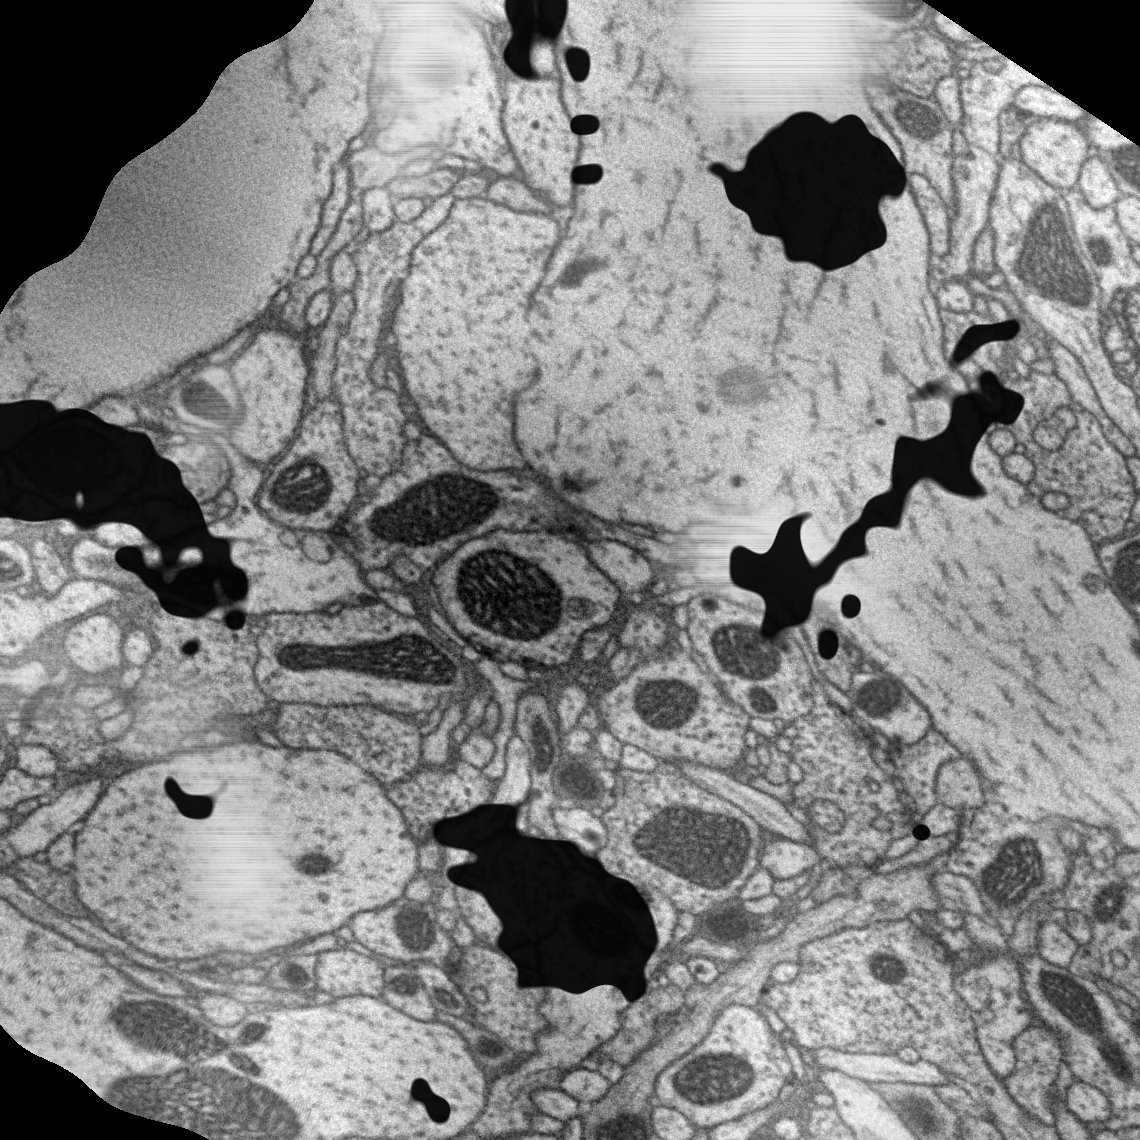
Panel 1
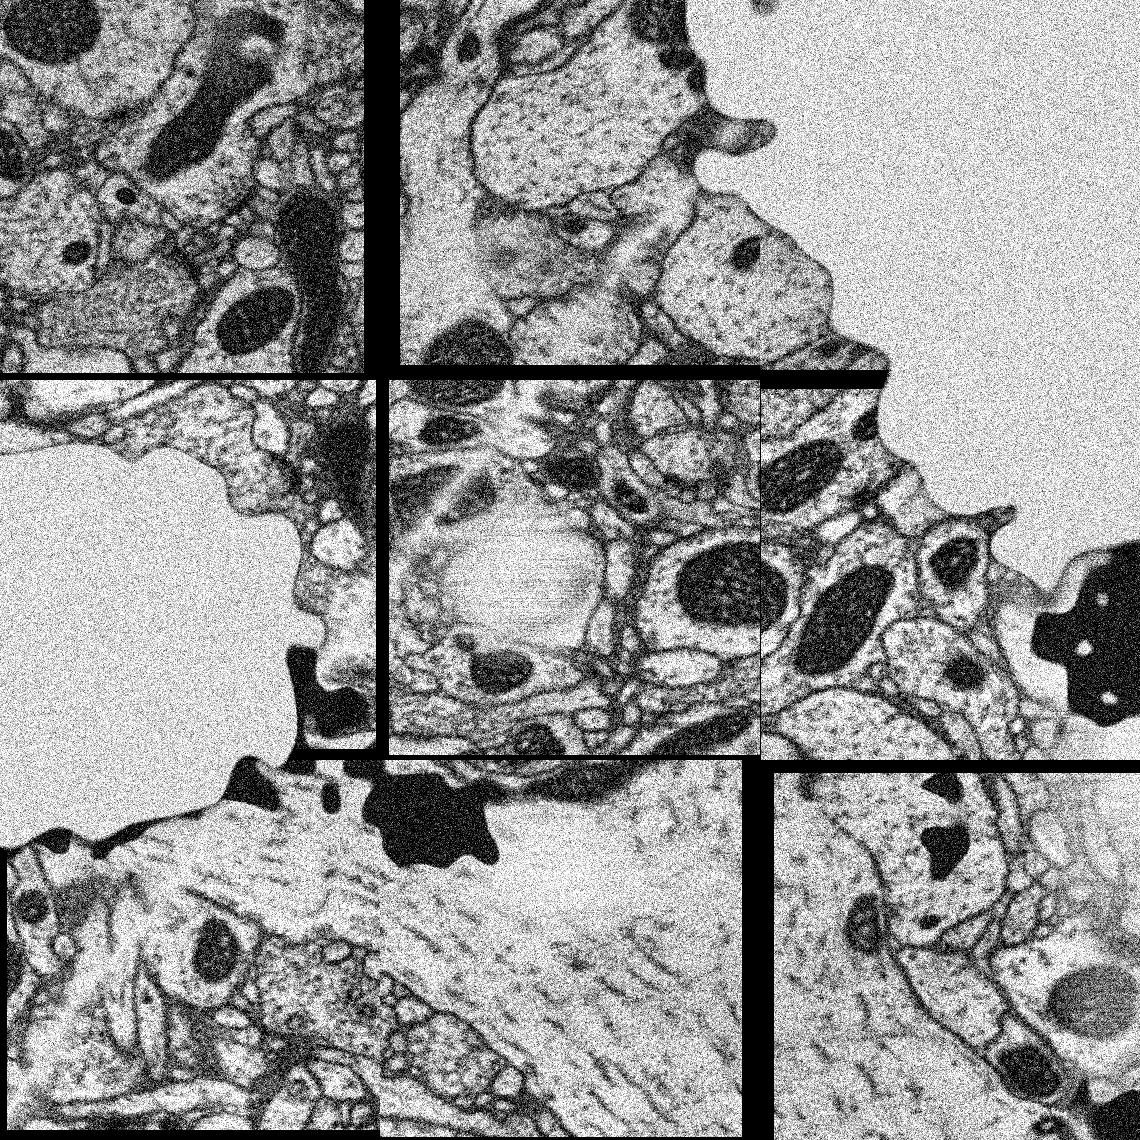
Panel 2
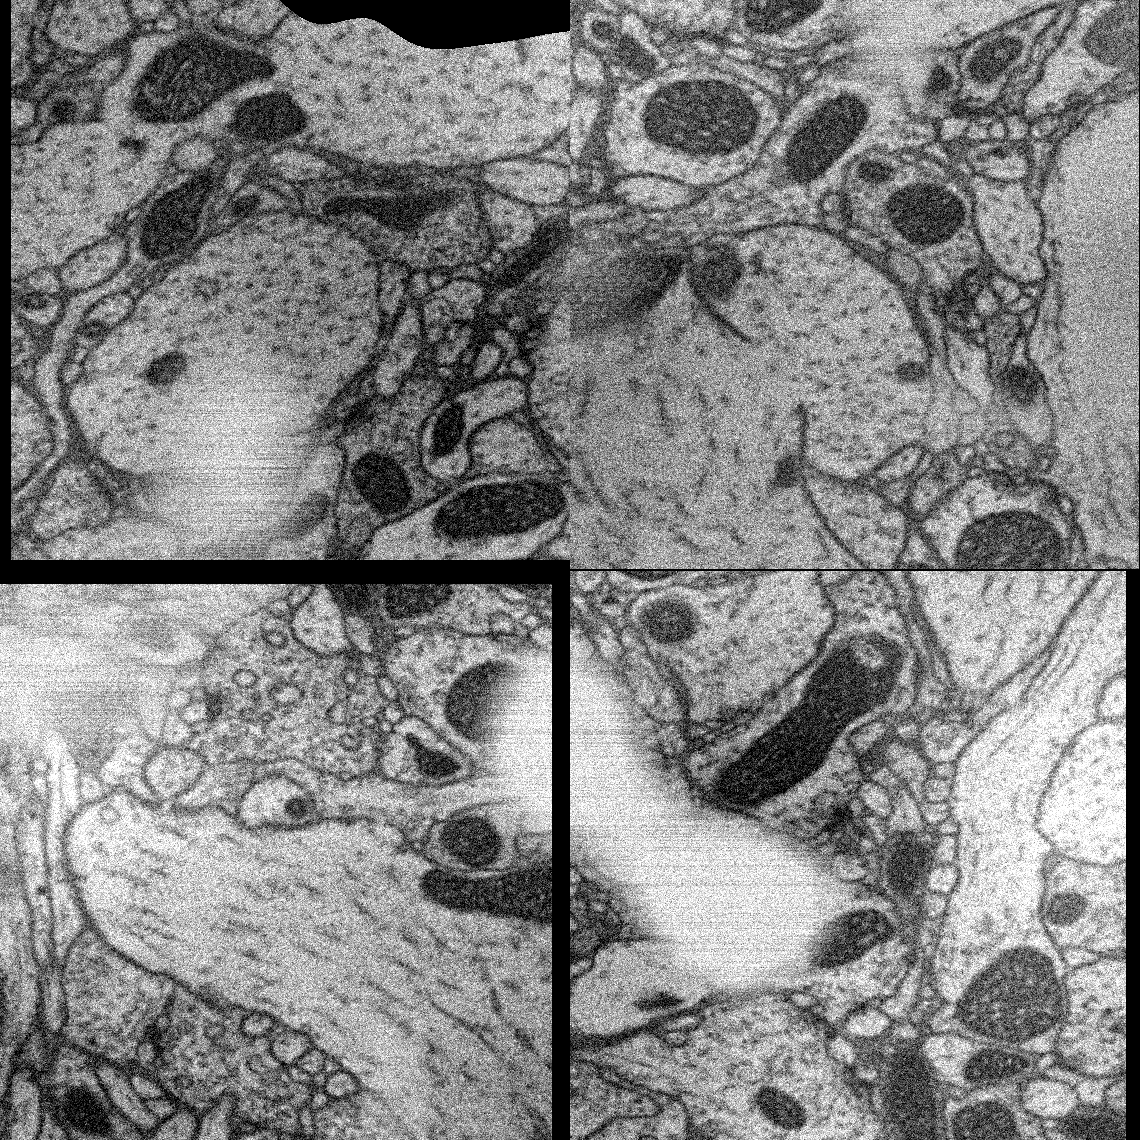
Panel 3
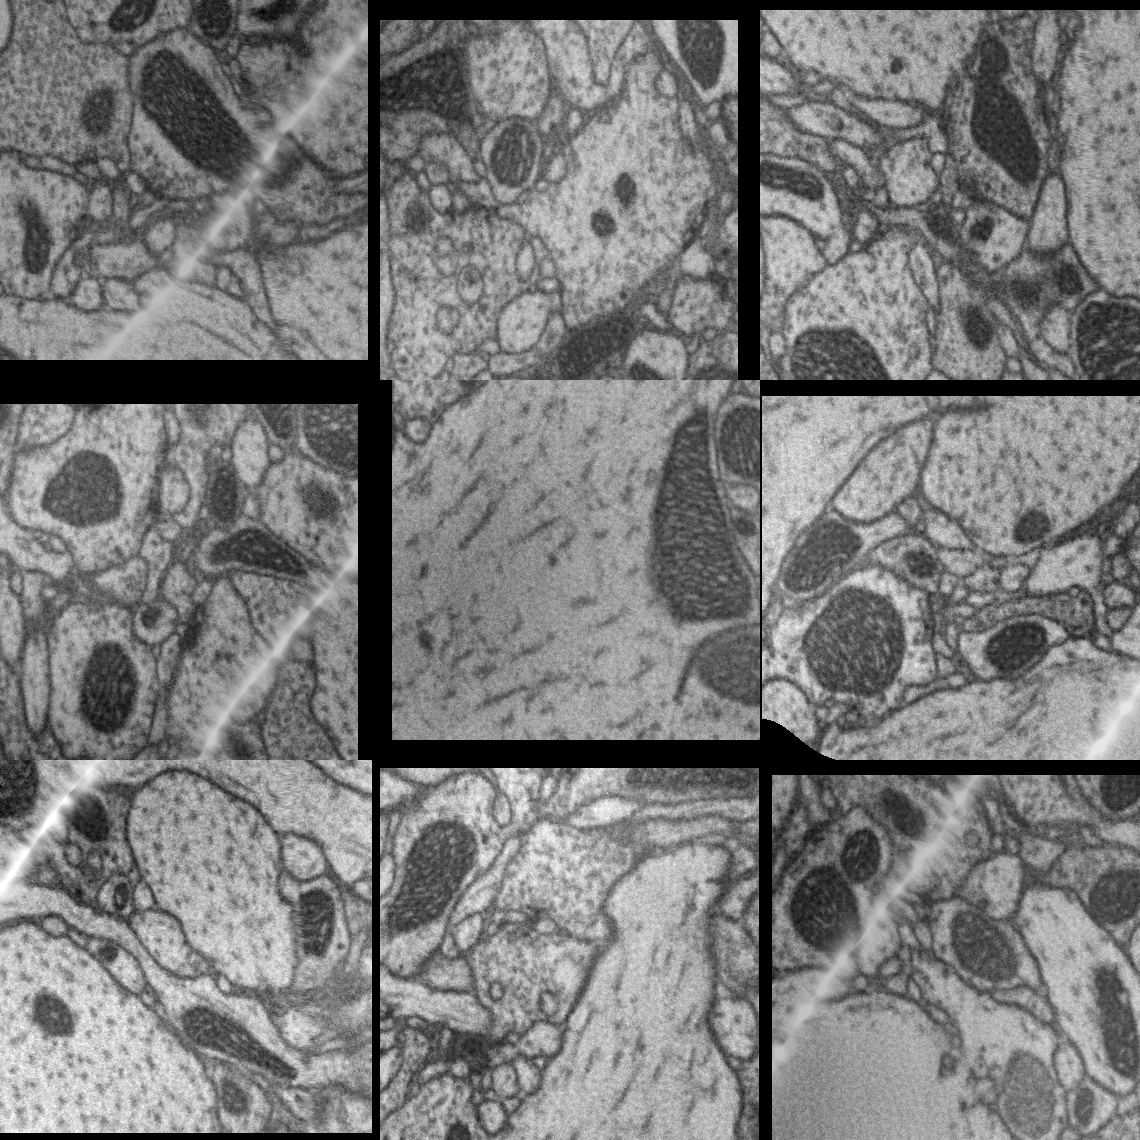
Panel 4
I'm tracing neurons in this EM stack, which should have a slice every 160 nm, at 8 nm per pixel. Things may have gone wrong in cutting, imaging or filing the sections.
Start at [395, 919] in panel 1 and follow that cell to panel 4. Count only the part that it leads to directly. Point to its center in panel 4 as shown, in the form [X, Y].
[123, 966]

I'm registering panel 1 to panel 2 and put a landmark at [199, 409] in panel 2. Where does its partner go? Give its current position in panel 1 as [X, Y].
[824, 1034]

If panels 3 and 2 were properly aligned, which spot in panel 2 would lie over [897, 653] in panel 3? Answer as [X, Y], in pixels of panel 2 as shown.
[281, 33]

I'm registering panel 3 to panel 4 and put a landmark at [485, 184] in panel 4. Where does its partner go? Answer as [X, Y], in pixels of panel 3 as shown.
[186, 670]

